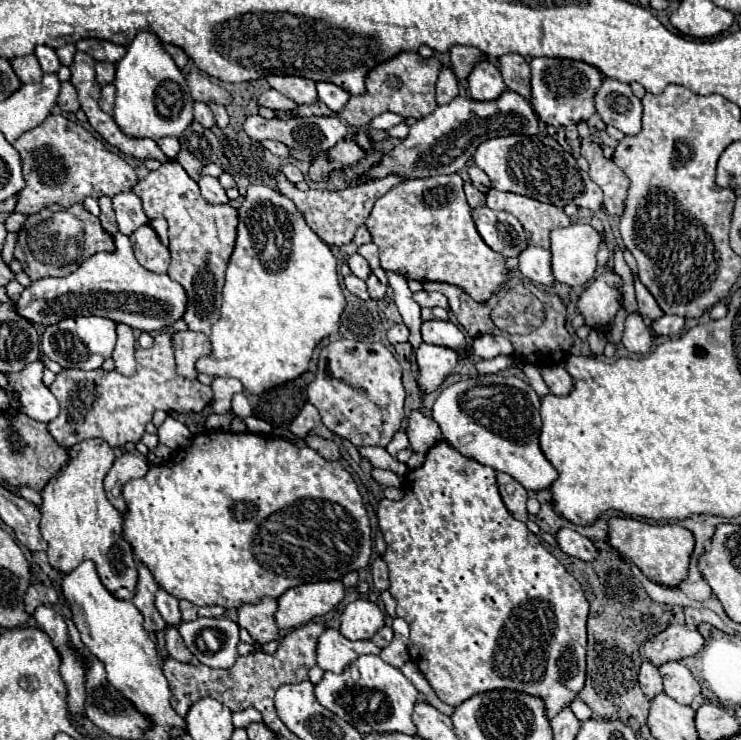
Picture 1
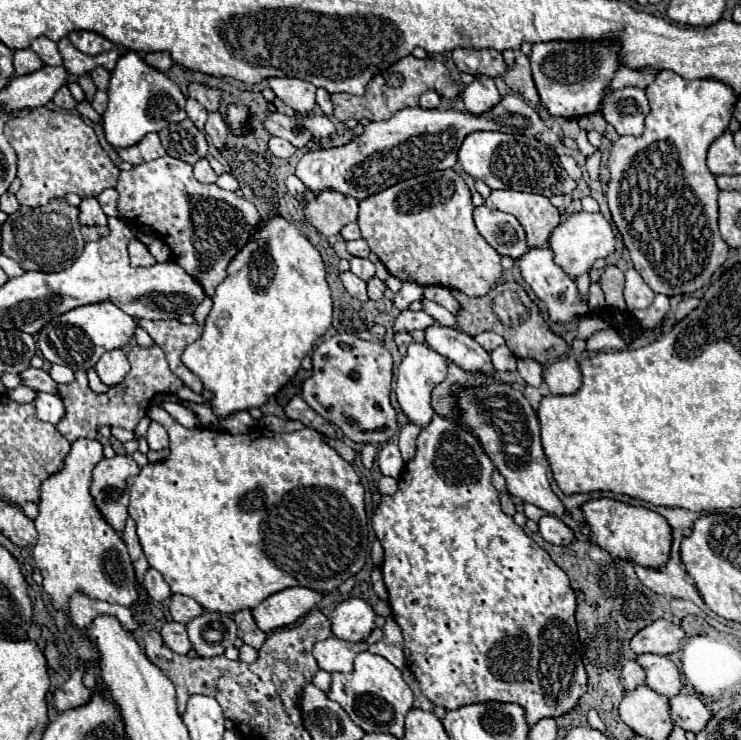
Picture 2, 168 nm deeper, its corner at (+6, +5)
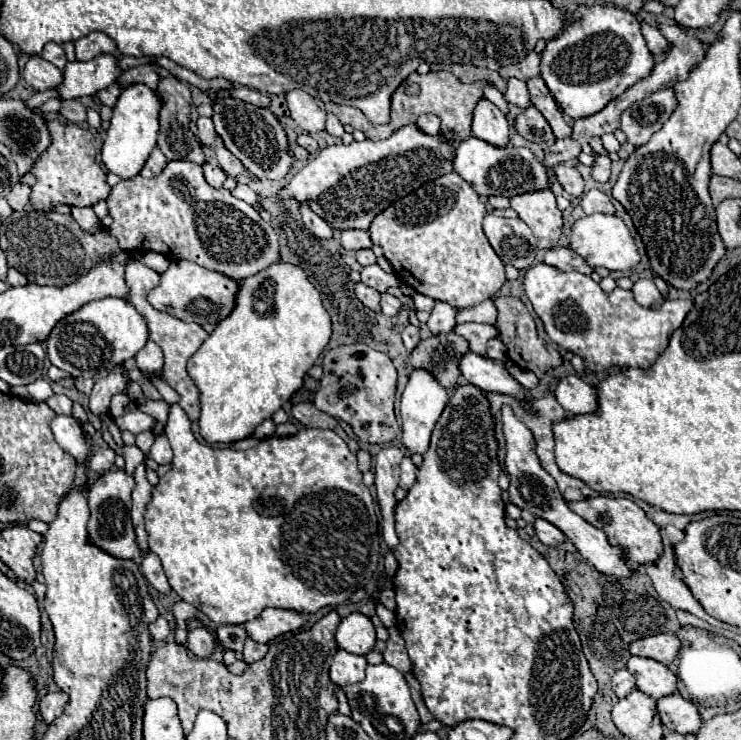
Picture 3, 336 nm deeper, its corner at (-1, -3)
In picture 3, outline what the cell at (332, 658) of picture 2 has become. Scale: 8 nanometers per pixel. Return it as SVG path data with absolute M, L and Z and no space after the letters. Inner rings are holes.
M339 649L331 663L331 681L339 687L349 683L359 683L365 677L367 659L363 655L353 655Z

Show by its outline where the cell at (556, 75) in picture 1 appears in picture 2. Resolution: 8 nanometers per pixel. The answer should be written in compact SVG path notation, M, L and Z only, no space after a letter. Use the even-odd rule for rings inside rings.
M546 41L536 43L530 55L532 75L540 93L542 105L550 115L578 119L596 113L606 87L610 85L616 69L622 65L620 45L616 41Z

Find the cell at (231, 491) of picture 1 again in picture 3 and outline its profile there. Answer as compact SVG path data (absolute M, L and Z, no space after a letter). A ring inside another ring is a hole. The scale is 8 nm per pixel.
M171 405L169 421L165 427L165 435L173 449L173 461L171 471L167 471L159 483L153 487L151 501L145 511L145 529L149 533L149 549L161 559L163 571L169 579L169 585L173 591L187 603L195 605L201 613L205 613L211 621L217 625L243 625L255 617L261 615L267 607L281 607L281 609L295 609L299 613L315 613L321 607L335 607L337 603L349 599L355 591L369 585L369 579L373 579L377 563L379 563L379 533L377 533L377 515L375 505L369 489L361 481L361 473L357 469L355 455L347 449L345 441L329 431L329 429L307 429L303 427L297 435L291 437L269 437L263 439L257 447L247 451L237 451L231 447L209 447L205 443L199 443L189 427L189 419L183 413L179 405Z

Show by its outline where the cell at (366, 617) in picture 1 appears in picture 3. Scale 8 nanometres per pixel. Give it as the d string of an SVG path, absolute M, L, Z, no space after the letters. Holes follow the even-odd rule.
M351 613L341 619L335 633L337 645L353 655L367 655L375 645L375 627L363 613Z

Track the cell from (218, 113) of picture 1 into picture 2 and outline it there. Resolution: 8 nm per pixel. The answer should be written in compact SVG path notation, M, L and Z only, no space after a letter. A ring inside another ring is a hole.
M216 111L216 113L210 113L208 115L208 121L206 121L206 137L210 139L210 143L216 147L216 149L222 149L226 145L226 135L228 135L228 125L224 123L222 115Z

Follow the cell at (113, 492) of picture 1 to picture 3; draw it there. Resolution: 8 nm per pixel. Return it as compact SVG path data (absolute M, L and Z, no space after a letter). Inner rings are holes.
M111 469L103 473L95 483L89 487L89 523L87 531L91 533L91 541L99 545L103 551L119 557L119 559L135 559L139 557L139 547L135 543L135 531L131 525L131 491L135 489L133 475L125 473L123 469Z

